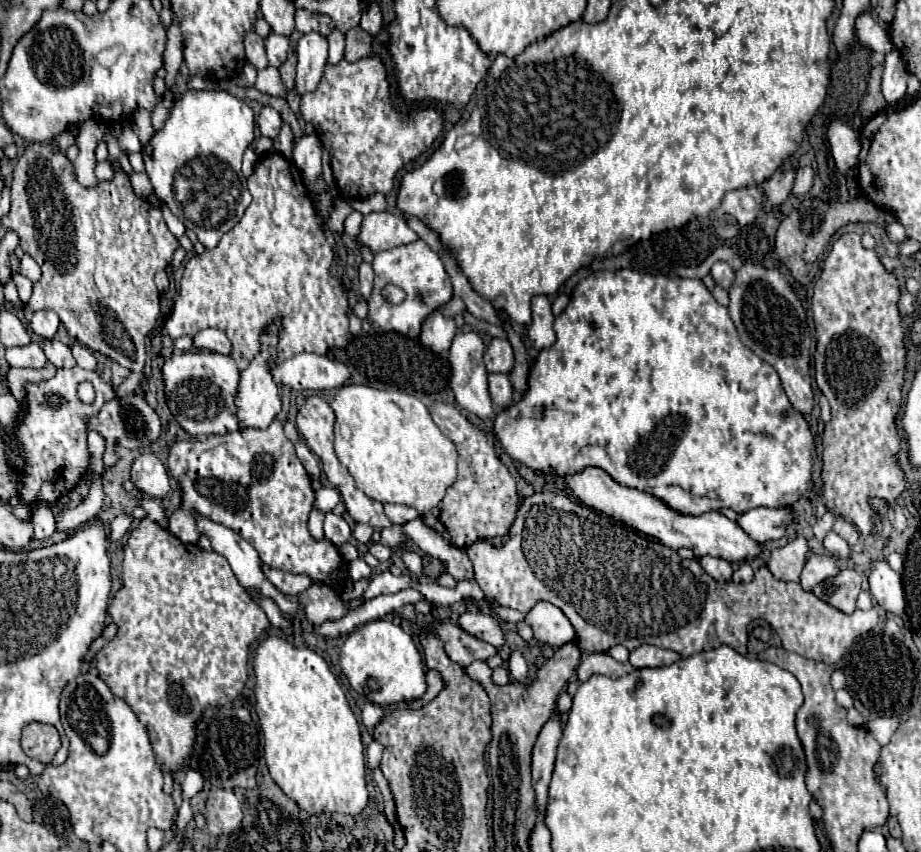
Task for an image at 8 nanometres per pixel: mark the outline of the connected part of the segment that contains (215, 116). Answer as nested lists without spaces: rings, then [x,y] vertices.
[[[190,90],[182,98],[176,100],[164,130],[152,136],[152,156],[144,156],[146,172],[152,182],[152,188],[160,200],[168,204],[172,214],[188,228],[192,228],[202,242],[204,248],[214,248],[220,238],[232,230],[240,218],[244,216],[244,210],[252,202],[252,196],[246,186],[246,178],[240,170],[242,154],[254,140],[254,110],[238,100],[236,96],[216,90],[216,92],[204,92],[204,90]]]

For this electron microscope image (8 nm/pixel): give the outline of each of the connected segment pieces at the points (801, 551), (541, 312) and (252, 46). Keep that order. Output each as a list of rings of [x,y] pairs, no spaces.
[[[786,544],[784,548],[772,552],[768,568],[776,580],[800,582],[800,572],[806,564],[806,552],[808,544]]]
[[[536,296],[532,300],[532,326],[528,330],[528,340],[536,350],[544,350],[554,344],[554,316],[550,310],[550,300],[546,296]]]
[[[250,32],[250,34],[244,38],[244,44],[246,44],[246,60],[248,60],[256,70],[264,70],[264,68],[268,66],[264,40],[262,40],[256,32]]]

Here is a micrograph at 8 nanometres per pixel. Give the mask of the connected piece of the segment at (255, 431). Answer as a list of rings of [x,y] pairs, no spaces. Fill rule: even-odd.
[[[274,420],[268,428],[244,428],[242,432],[230,432],[222,436],[206,438],[188,438],[172,444],[168,454],[168,472],[180,484],[182,506],[168,518],[168,530],[180,538],[184,544],[196,544],[200,538],[196,518],[204,516],[212,522],[218,522],[226,528],[232,528],[236,534],[250,542],[262,562],[276,570],[286,570],[290,574],[308,574],[316,582],[328,582],[330,574],[344,566],[338,548],[328,540],[314,540],[308,532],[308,514],[312,510],[314,492],[310,476],[294,454],[292,442],[284,436],[282,422]]]

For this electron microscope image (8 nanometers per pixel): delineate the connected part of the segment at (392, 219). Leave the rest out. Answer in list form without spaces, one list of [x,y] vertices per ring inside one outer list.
[[[372,212],[364,216],[364,224],[358,234],[358,242],[366,244],[372,252],[388,250],[416,240],[418,234],[406,226],[406,220],[390,212]]]

